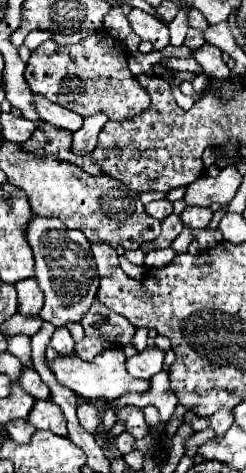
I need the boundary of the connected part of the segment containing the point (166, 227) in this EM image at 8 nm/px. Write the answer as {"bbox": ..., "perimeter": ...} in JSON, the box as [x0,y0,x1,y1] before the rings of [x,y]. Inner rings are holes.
{"bbox":[140,199,186,251],"perimeter":[[[183,199],[173,203],[173,213],[161,221],[161,233],[153,241],[148,241],[140,246],[142,251],[165,249],[170,247],[171,242],[181,233],[184,226],[180,220],[180,214],[185,209],[186,204]]]}

